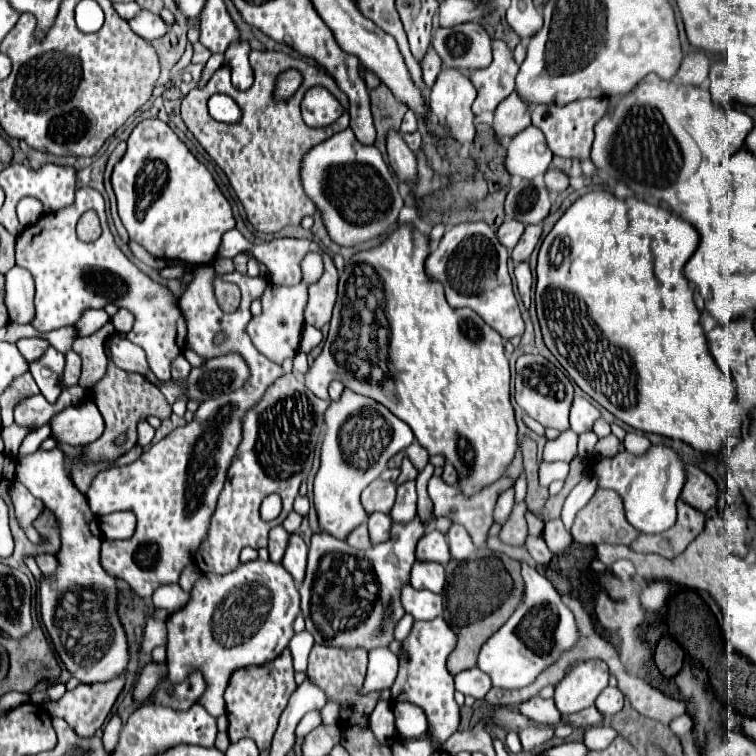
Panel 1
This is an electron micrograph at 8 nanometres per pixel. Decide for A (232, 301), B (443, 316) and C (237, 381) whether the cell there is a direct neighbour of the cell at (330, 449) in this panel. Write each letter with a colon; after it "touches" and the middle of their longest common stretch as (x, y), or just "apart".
A: apart
B: touches (385, 408)
C: apart

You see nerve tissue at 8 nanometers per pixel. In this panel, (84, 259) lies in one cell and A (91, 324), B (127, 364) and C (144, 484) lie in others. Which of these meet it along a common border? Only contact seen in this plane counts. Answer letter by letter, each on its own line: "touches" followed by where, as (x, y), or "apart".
A: touches (85, 311)
B: touches (146, 358)
C: touches (186, 321)

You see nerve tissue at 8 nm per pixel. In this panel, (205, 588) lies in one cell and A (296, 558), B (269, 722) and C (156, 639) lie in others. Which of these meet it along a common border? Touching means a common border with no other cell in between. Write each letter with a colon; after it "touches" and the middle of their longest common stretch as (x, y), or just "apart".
A: touches (289, 574)
B: touches (245, 667)
C: touches (167, 632)

